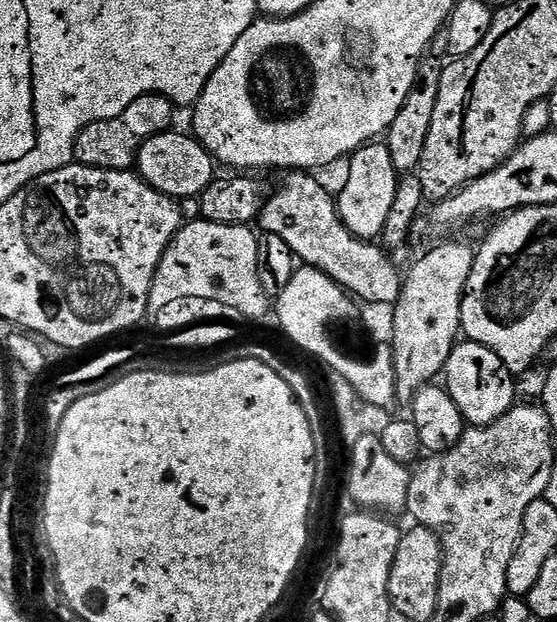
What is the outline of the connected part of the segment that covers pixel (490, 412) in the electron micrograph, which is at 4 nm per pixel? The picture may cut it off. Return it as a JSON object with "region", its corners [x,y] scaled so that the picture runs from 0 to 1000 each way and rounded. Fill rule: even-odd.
{"region":[[[838,545],[811,559],[794,601],[795,624],[811,637],[842,685],[887,680],[928,650],[926,619],[919,613],[925,613],[923,601],[894,571],[887,571],[887,564],[880,564],[880,558],[865,558],[865,551]]]}

